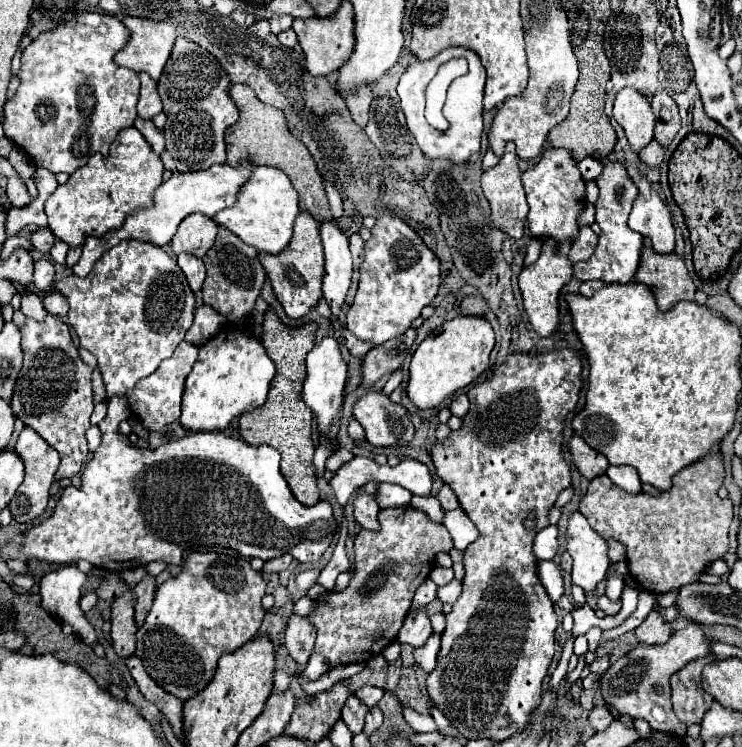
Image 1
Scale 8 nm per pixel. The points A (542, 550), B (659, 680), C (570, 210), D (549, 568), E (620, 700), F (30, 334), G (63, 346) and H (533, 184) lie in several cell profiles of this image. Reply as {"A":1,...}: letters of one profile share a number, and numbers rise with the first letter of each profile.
{"A":1,"B":2,"C":3,"D":4,"E":2,"F":5,"G":5,"H":3}

